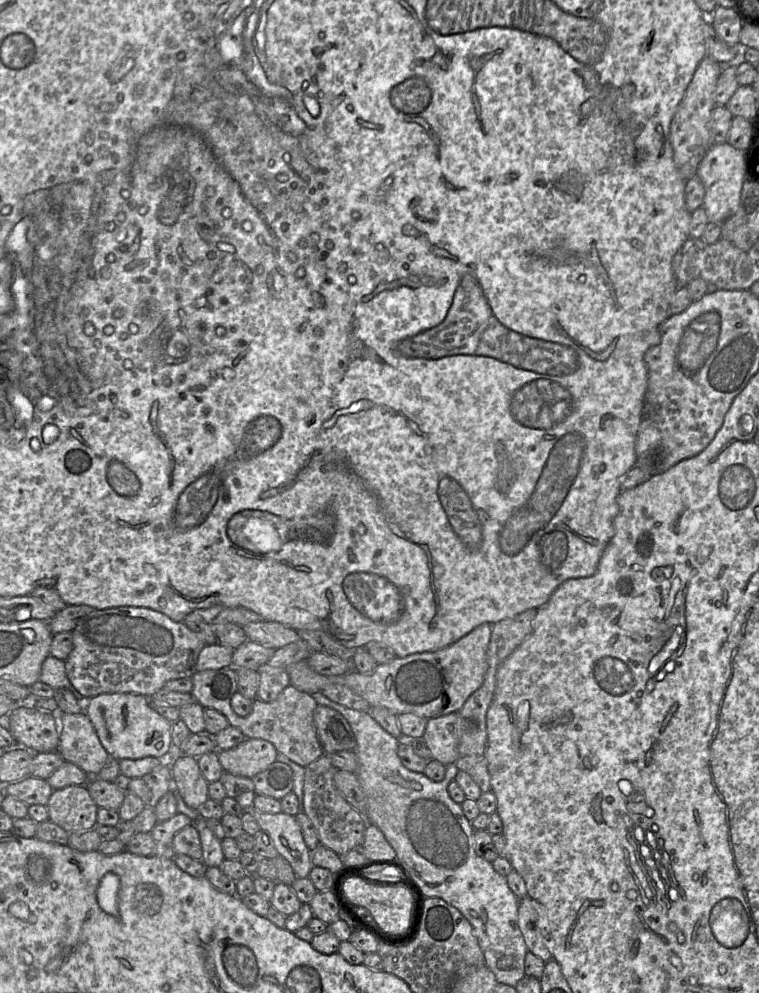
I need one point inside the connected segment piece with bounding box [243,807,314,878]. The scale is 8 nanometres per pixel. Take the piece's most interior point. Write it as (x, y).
(283, 829)

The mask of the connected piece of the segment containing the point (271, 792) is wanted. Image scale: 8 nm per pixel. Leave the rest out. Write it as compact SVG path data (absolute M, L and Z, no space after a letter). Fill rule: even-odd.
M275 761L252 777L256 795L281 800L293 791L293 771L289 765Z

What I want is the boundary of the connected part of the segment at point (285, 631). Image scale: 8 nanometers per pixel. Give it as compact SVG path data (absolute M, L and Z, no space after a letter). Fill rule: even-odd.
M275 621L251 622L242 628L248 641L272 649L279 649L301 639L296 630Z

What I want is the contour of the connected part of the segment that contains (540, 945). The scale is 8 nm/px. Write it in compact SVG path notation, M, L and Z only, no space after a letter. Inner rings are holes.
M529 896L520 899L518 926L528 951L547 962L552 959L549 946L549 923L545 909Z

